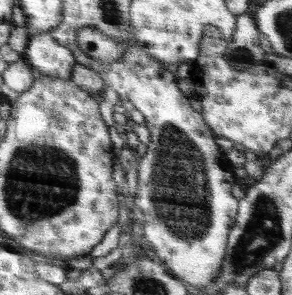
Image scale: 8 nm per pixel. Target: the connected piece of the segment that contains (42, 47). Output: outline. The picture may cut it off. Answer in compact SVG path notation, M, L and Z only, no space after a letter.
M40 32L31 38L25 57L44 74L70 80L79 64L73 49L60 44L51 32Z

